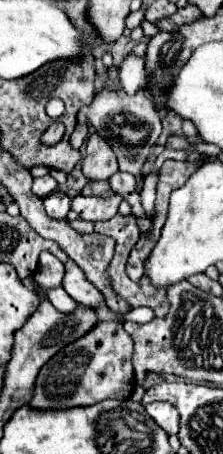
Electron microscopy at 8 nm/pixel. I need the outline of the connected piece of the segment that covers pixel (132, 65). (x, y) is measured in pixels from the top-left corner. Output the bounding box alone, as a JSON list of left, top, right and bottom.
[118,56,148,94]

